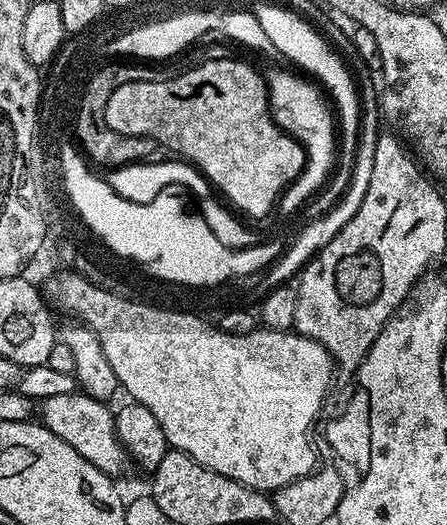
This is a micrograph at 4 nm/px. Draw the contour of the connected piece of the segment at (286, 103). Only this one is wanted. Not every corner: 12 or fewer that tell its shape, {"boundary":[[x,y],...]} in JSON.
{"boundary":[[290,71],[264,78],[270,115],[306,153],[285,190],[307,201],[330,171],[336,119],[327,96]]}

